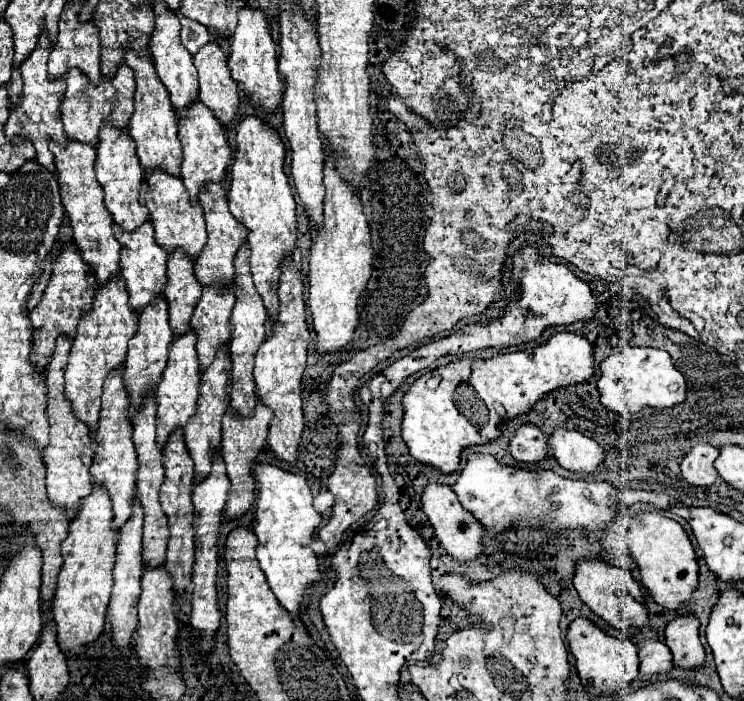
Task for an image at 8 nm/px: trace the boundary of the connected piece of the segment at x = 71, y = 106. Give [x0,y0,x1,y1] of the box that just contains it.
[61,64,135,146]

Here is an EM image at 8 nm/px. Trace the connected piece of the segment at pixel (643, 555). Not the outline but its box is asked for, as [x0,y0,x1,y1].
[627,512,699,612]

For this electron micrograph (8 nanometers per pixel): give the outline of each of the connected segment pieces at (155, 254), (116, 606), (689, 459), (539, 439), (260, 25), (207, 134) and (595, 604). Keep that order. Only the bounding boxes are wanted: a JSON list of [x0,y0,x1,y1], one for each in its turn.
[[113,222,167,312],[109,500,143,648],[681,444,719,488],[511,424,549,464],[229,6,283,114],[179,102,231,204],[573,560,647,630]]

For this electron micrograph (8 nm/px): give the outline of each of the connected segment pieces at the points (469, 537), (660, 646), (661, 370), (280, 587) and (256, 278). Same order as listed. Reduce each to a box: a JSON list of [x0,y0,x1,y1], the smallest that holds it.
[[421,482,483,564],[639,640,673,674],[597,346,687,416],[255,464,323,620],[229,116,297,318]]

